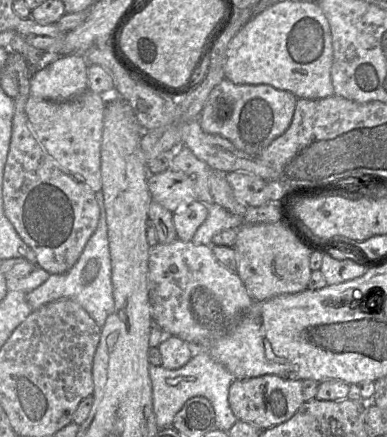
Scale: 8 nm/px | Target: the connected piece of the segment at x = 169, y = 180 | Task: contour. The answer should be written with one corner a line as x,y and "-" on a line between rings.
167,169
162,173
149,175
147,185
151,199
171,213
197,200
193,181
181,172

